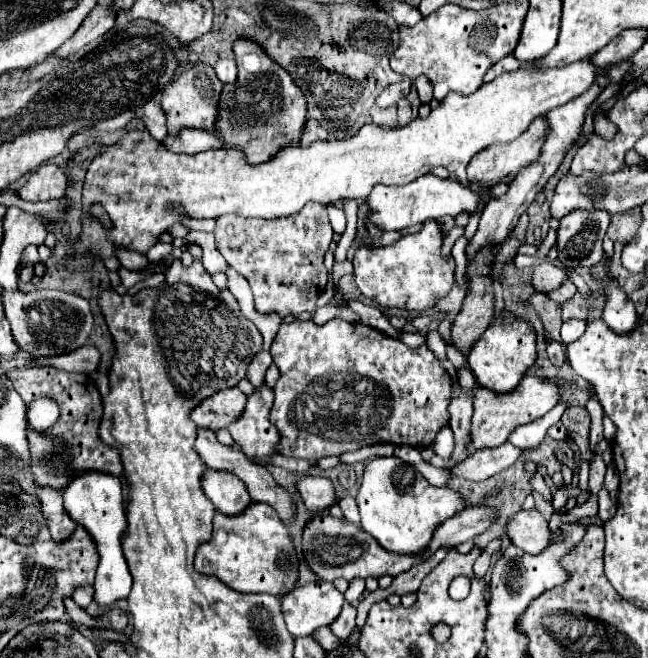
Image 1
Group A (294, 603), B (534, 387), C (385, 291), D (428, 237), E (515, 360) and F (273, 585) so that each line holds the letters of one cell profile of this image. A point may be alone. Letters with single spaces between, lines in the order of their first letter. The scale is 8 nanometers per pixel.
A
B
C D
E
F

